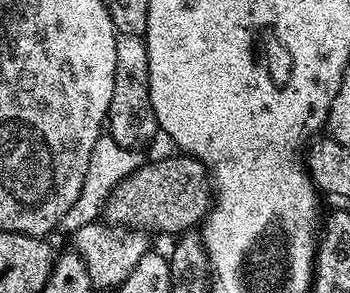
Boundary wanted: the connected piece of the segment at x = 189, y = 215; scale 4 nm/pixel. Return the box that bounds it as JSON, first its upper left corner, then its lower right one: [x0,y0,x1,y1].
[106,153,214,237]

